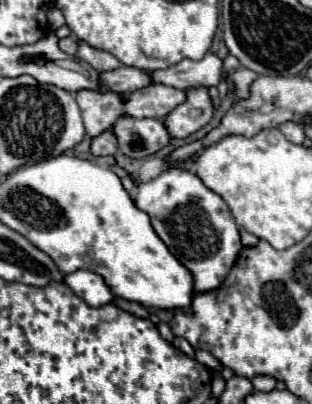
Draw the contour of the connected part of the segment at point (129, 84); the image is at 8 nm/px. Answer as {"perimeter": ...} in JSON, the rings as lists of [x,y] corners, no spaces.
{"perimeter":[[[119,67],[119,71],[107,71],[99,75],[101,83],[115,91],[115,93],[131,93],[143,87],[153,85],[151,73],[147,73],[145,69],[137,69],[137,67]]]}

